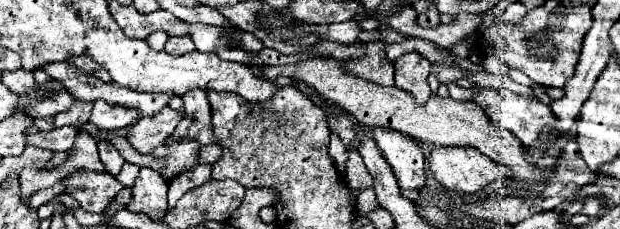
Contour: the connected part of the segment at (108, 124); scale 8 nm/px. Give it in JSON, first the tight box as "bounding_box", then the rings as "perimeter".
{"bounding_box":[90,102,140,132],"perimeter":[[[94,102],[90,124],[98,126],[100,130],[110,132],[110,130],[130,126],[138,118],[140,118],[140,114],[136,114],[136,110],[128,110],[124,106],[112,106],[112,104],[106,104],[106,102]]]}

